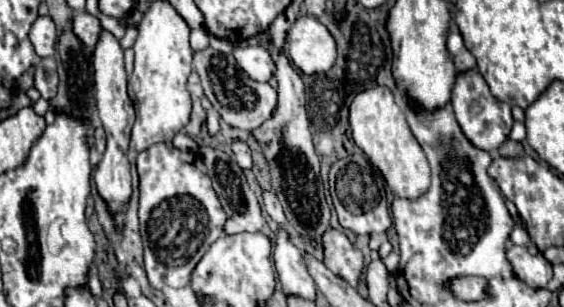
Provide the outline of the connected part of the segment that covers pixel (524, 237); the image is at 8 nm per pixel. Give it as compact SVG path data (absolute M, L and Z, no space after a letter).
M514 227L512 233L510 233L509 239L512 243L516 243L516 245L526 245L526 247L530 249L530 253L536 253L536 247L528 241L528 233L526 233L524 227Z

